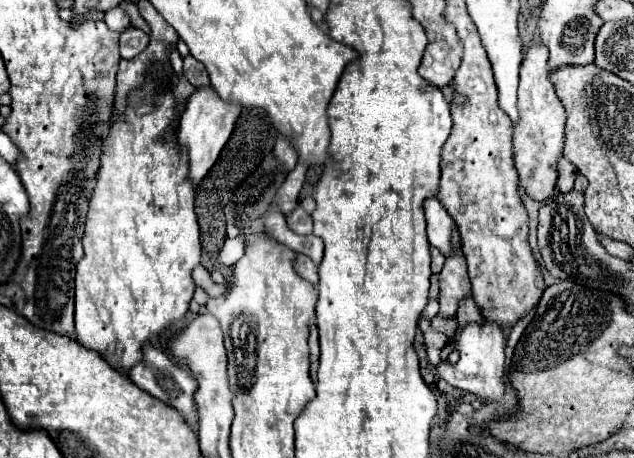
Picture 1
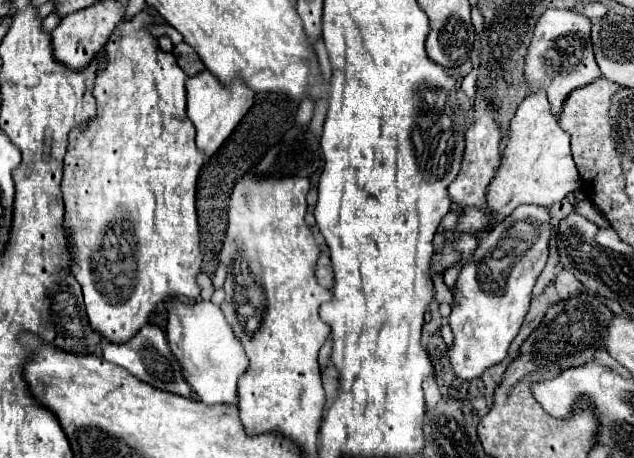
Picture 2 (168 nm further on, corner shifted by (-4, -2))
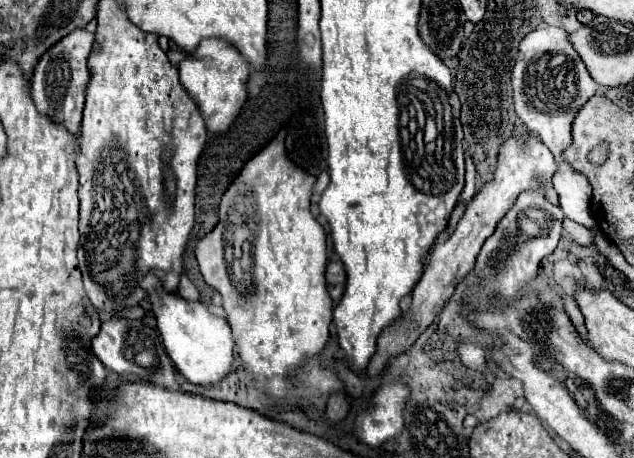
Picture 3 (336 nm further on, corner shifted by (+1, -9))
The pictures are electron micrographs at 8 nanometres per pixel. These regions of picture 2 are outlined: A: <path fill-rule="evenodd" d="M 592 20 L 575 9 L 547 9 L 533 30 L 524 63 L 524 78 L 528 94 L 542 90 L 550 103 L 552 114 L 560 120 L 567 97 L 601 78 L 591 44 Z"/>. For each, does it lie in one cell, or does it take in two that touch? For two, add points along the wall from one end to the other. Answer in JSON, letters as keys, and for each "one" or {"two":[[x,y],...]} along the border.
{"A":"one"}

